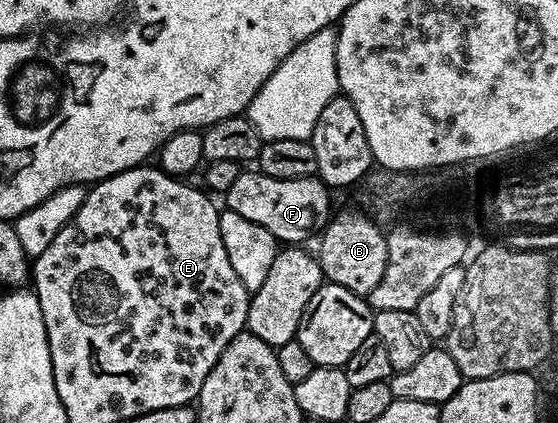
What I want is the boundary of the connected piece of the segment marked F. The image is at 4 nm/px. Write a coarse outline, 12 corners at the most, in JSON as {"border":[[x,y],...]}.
{"border":[[242,171],[226,208],[277,242],[304,243],[330,220],[319,176]]}

